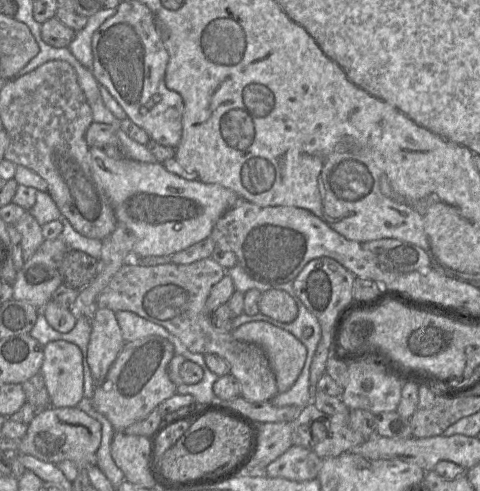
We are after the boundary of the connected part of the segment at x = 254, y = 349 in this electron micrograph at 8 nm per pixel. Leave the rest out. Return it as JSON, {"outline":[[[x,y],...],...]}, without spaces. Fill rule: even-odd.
{"outline":[[[211,257],[190,264],[168,262],[155,266],[129,260],[100,293],[95,306],[114,312],[133,312],[167,329],[190,352],[215,354],[225,359],[230,366],[230,374],[240,383],[242,398],[250,402],[270,402],[279,391],[263,349],[256,344],[236,340],[230,332],[219,331],[207,313],[206,301],[211,289],[225,275],[226,270]]]}

